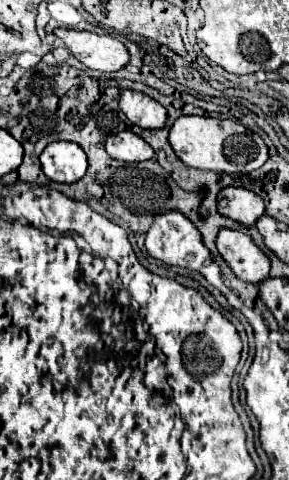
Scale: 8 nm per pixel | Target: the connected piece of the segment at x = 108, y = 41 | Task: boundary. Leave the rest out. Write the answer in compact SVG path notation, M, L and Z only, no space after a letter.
M54 29L54 35L62 39L72 55L90 69L110 73L122 69L130 61L130 53L124 43L112 35L74 29Z

